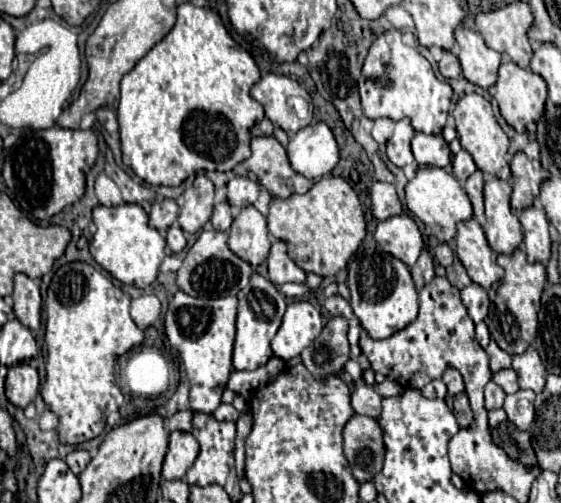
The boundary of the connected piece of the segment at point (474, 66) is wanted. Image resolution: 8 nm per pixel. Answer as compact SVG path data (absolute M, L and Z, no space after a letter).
M458 26L454 30L454 38L458 44L458 60L462 64L464 78L480 88L490 88L496 82L496 72L502 62L502 54L488 48L484 38L466 26Z

